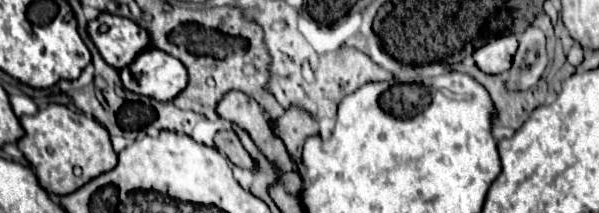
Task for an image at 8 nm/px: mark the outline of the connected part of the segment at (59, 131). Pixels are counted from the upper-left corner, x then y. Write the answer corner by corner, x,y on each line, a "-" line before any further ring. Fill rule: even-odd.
50,104
44,110
38,110
34,116
22,116
20,124
24,128
24,136
16,142
24,152
26,160
32,164
42,188
54,194
72,194
92,178
112,170
116,166
116,152
112,150
108,132
94,118
70,110
62,104
-
40,166
40,172
38,172
-
80,166
82,176
76,178
72,168

